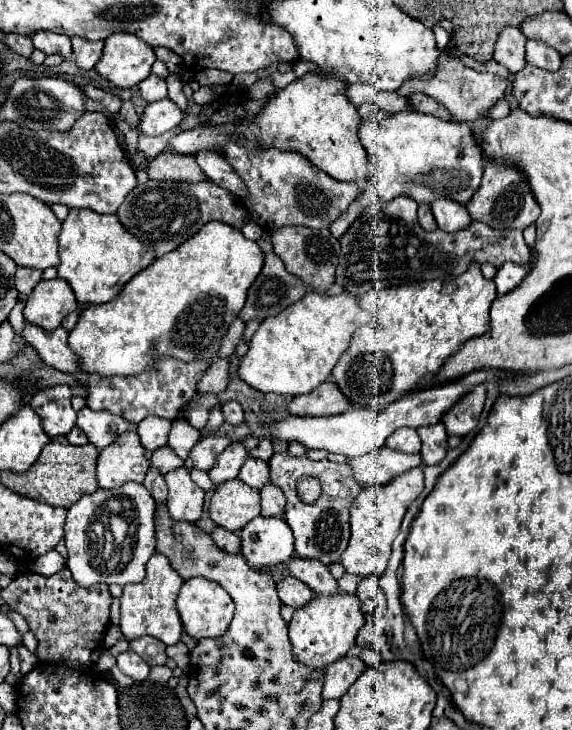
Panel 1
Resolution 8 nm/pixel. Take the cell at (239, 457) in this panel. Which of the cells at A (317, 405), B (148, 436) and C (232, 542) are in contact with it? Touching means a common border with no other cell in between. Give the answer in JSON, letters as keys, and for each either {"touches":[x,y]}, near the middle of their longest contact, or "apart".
{"A":"apart","B":"apart","C":"apart"}

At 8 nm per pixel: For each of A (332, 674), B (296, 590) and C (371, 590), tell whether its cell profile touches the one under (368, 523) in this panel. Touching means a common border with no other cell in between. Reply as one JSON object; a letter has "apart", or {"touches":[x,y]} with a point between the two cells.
{"A":"apart","B":"apart","C":{"touches":[370,575]}}

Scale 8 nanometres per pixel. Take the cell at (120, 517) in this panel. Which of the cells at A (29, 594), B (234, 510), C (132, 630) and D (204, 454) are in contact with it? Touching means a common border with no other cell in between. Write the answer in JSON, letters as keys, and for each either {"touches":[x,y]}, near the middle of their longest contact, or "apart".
{"A":{"touches":[79,584]},"B":"apart","C":{"touches":[144,575]},"D":"apart"}

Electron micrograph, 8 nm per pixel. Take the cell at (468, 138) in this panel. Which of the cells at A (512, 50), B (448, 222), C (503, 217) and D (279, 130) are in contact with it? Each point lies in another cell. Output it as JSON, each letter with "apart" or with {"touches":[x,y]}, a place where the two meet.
{"A":"apart","B":{"touches":[451,199]},"C":{"touches":[478,185]},"D":{"touches":[364,148]}}

